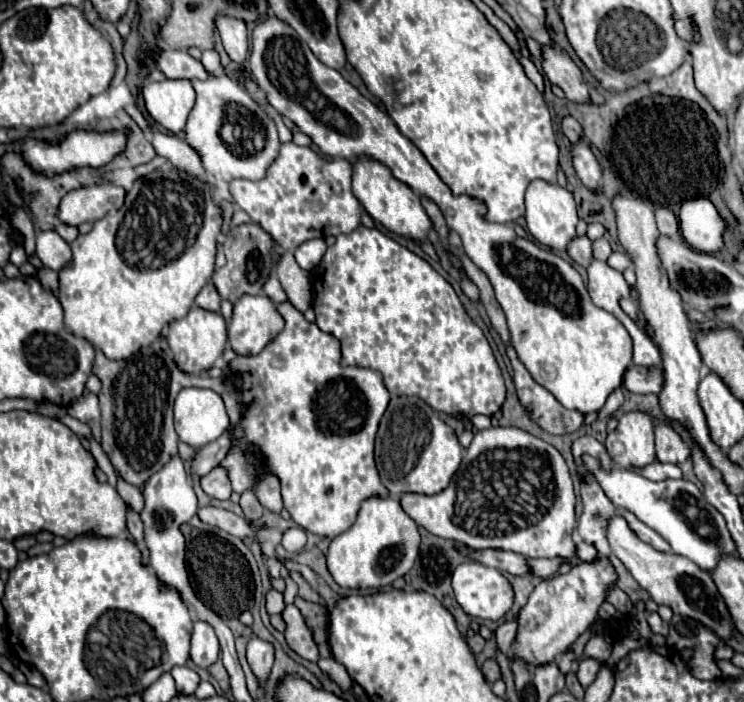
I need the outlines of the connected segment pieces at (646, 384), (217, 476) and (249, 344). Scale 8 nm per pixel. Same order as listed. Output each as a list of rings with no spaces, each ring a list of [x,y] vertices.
[[[631,364],[629,370],[625,370],[625,378],[621,384],[629,392],[637,394],[659,394],[663,388],[663,374],[661,370],[645,370],[641,366]]]
[[[217,466],[213,468],[209,474],[201,476],[201,488],[205,490],[205,494],[209,494],[211,498],[217,498],[217,500],[229,500],[231,496],[231,482],[229,482],[229,476],[225,474],[225,466]]]
[[[245,294],[233,304],[233,318],[227,330],[229,344],[241,356],[259,354],[281,328],[283,318],[267,296]]]

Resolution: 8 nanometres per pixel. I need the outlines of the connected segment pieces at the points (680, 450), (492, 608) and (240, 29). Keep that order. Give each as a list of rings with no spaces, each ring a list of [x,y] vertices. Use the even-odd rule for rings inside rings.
[[[665,424],[655,426],[655,450],[659,462],[671,462],[671,464],[681,464],[691,454],[689,446],[681,440],[681,436]]]
[[[463,562],[453,570],[451,578],[455,602],[463,608],[463,612],[471,618],[483,618],[483,620],[501,620],[513,606],[513,586],[511,582],[497,570],[489,568],[481,562]]]
[[[217,14],[217,30],[221,34],[221,40],[229,58],[239,66],[243,66],[243,60],[247,56],[247,42],[249,42],[245,22],[241,22],[239,18]]]

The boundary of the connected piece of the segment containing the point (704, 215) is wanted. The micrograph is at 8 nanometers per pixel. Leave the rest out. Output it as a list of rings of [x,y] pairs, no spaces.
[[[693,198],[681,204],[679,230],[685,242],[705,254],[715,254],[725,246],[727,222],[721,218],[709,198]]]

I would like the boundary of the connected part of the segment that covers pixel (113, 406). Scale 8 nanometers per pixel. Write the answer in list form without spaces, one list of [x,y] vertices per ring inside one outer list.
[[[153,344],[121,362],[109,360],[101,350],[97,350],[93,374],[103,382],[99,392],[103,428],[101,446],[109,454],[111,464],[119,470],[119,474],[135,486],[143,486],[157,470],[161,470],[173,456],[177,456],[179,436],[173,428],[173,402],[183,388],[201,386],[223,394],[233,392],[237,386],[237,382],[225,376],[203,378],[181,372],[173,358],[159,348],[159,344]]]

